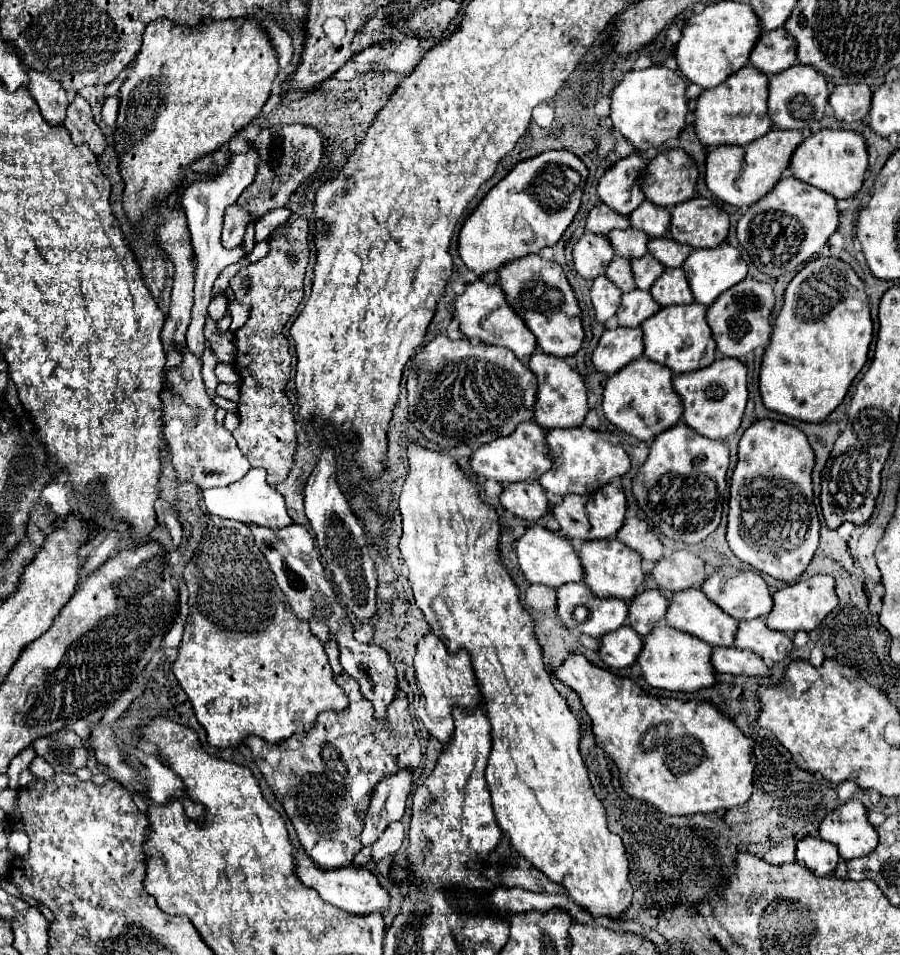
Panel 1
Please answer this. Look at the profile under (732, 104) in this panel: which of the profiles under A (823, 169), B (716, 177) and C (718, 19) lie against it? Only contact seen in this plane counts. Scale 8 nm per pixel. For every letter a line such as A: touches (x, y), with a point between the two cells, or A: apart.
A: apart
B: touches (743, 144)
C: touches (727, 78)

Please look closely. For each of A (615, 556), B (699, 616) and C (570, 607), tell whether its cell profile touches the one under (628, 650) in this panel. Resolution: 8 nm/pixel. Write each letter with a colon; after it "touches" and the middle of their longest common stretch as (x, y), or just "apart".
A: apart
B: apart
C: touches (613, 630)

